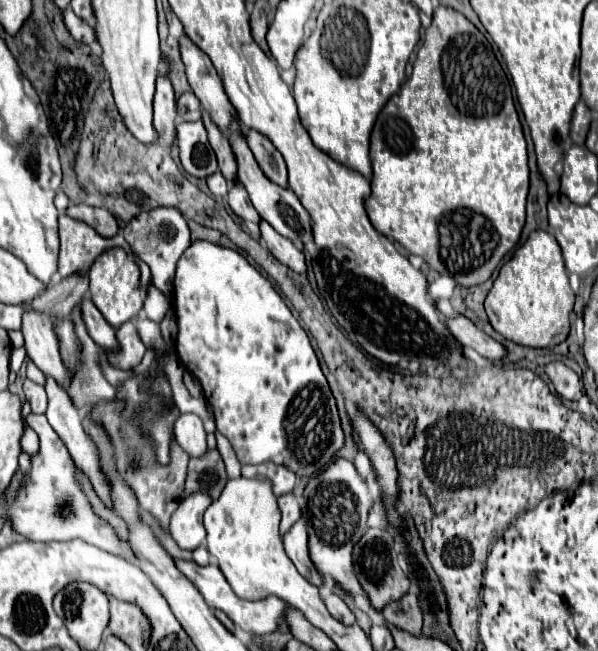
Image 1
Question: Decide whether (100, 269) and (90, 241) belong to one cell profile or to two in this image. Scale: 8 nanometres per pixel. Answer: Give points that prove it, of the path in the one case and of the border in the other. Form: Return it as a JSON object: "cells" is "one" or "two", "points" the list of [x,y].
{"cells":"two","points":[[87,272],[91,264],[97,259],[97,256],[100,256],[105,250],[124,248],[140,267],[140,285],[143,294],[145,294]]}

